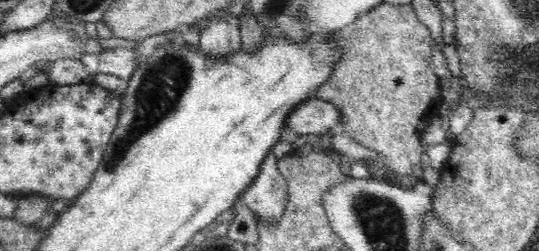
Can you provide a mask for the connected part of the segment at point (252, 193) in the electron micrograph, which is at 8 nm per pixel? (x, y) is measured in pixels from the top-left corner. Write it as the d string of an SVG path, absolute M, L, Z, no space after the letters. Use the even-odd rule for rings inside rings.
M271 150L259 167L255 181L243 191L241 200L256 215L258 221L275 223L283 217L288 199L287 189L287 180L279 172L277 157Z

